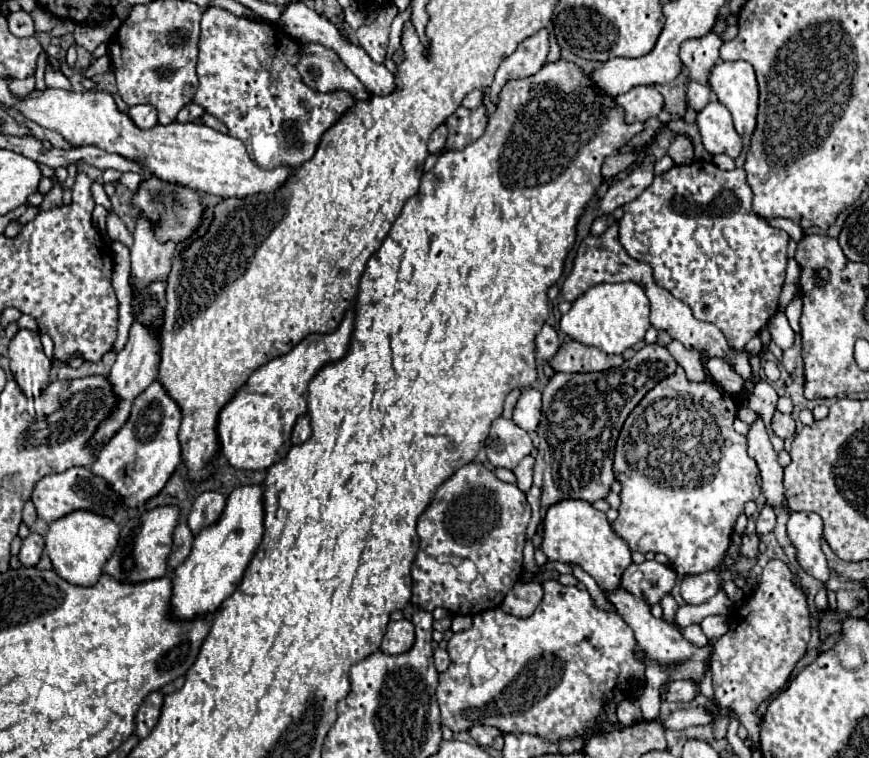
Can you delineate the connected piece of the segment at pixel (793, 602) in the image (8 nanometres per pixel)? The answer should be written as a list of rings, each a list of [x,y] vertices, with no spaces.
[[[771,560],[753,596],[729,614],[729,630],[715,644],[711,674],[717,704],[723,714],[735,710],[741,726],[759,742],[757,706],[771,694],[785,688],[789,674],[805,654],[809,640],[809,604],[803,590],[793,582],[793,574],[781,560]]]

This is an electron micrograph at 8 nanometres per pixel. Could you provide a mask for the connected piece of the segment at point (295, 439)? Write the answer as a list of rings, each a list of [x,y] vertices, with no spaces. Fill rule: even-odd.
[[[305,414],[305,416],[301,416],[301,418],[297,420],[297,424],[295,424],[295,428],[293,428],[291,444],[293,444],[293,446],[299,446],[299,444],[307,442],[309,436],[311,436],[311,420],[309,420],[309,416]]]

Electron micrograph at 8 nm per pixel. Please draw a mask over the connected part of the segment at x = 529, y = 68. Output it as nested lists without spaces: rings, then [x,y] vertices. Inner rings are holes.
[[[539,30],[537,34],[529,36],[519,44],[519,48],[503,60],[499,66],[493,84],[489,86],[489,98],[493,104],[499,102],[499,94],[509,80],[521,80],[537,74],[541,66],[547,62],[549,54],[549,40],[547,30]]]

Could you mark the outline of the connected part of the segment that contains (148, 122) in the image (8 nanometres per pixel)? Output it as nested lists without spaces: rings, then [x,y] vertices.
[[[133,106],[133,108],[129,108],[129,118],[141,130],[149,130],[151,126],[157,124],[157,114],[155,114],[153,106]]]

